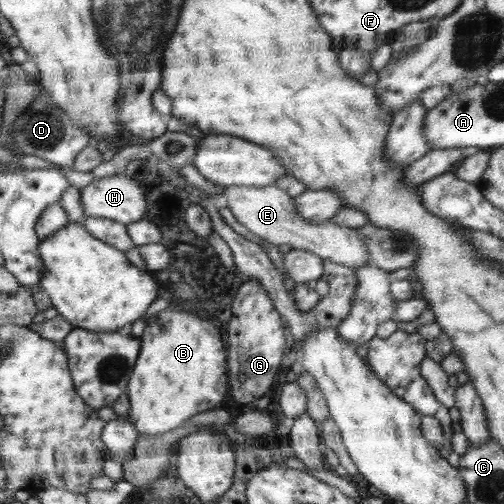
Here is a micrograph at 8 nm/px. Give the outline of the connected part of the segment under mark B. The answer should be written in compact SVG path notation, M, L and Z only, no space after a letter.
M170 305L145 321L140 358L133 369L126 395L130 402L129 422L137 427L139 435L155 435L186 424L192 416L216 409L228 392L230 378L227 376L225 332L216 328L212 320L199 316L189 305L179 307L179 310Z

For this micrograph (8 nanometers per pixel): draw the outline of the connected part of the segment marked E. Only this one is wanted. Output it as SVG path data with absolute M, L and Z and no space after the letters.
M228 185L224 187L220 196L225 198L226 205L234 214L234 218L248 232L253 232L269 243L289 244L294 249L307 250L323 259L330 259L335 263L342 263L352 268L370 263L368 244L366 244L366 240L362 240L357 229L338 226L331 219L316 224L310 220L302 220L298 216L298 212L295 212L294 197L288 196L284 190L280 190L274 185L262 187Z

